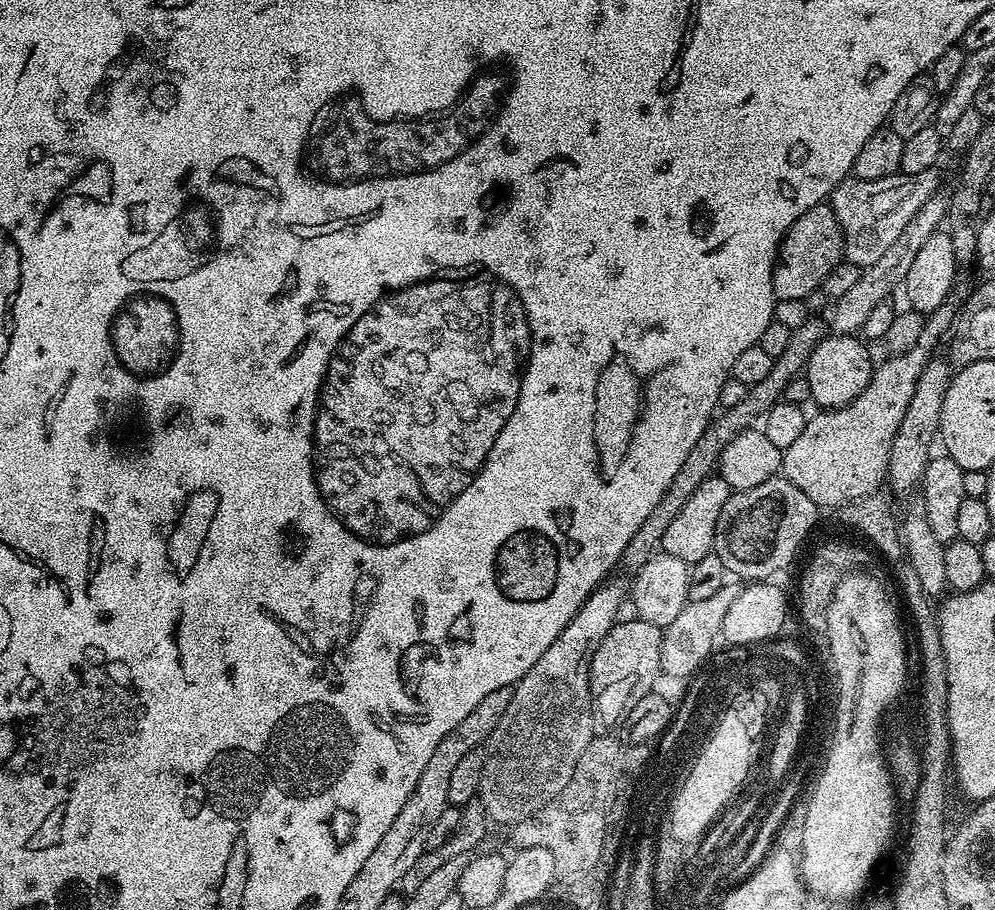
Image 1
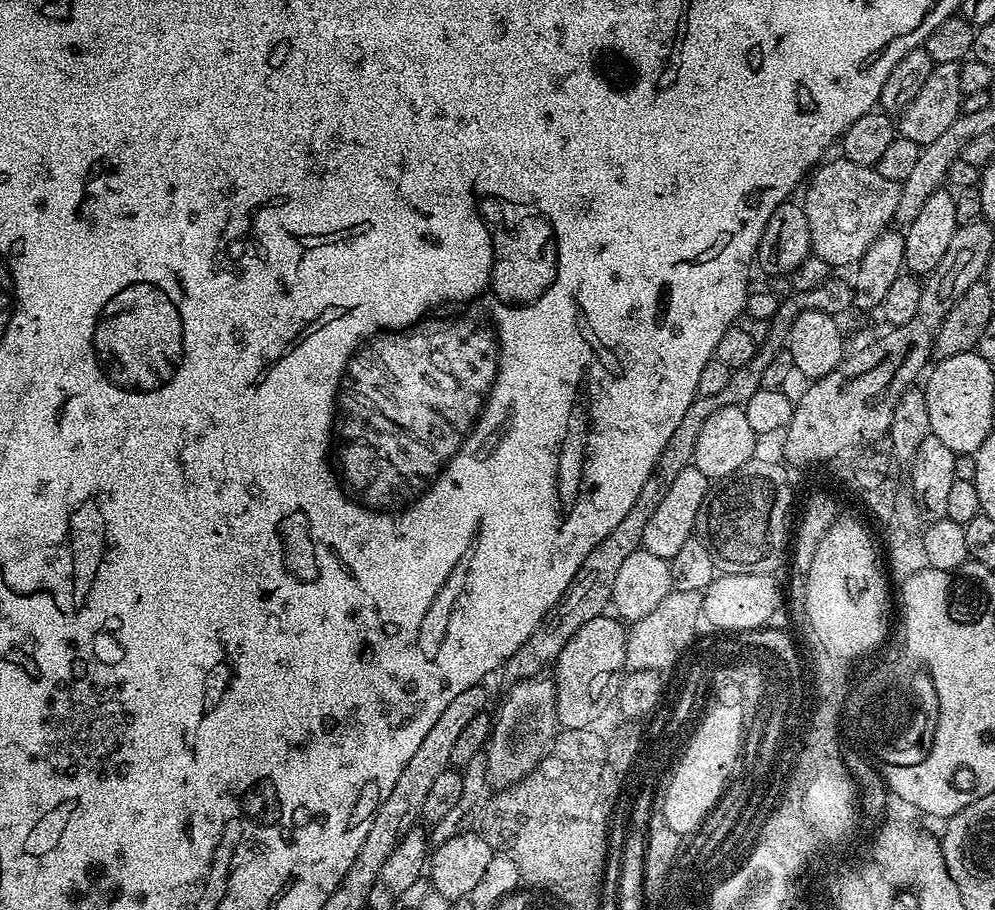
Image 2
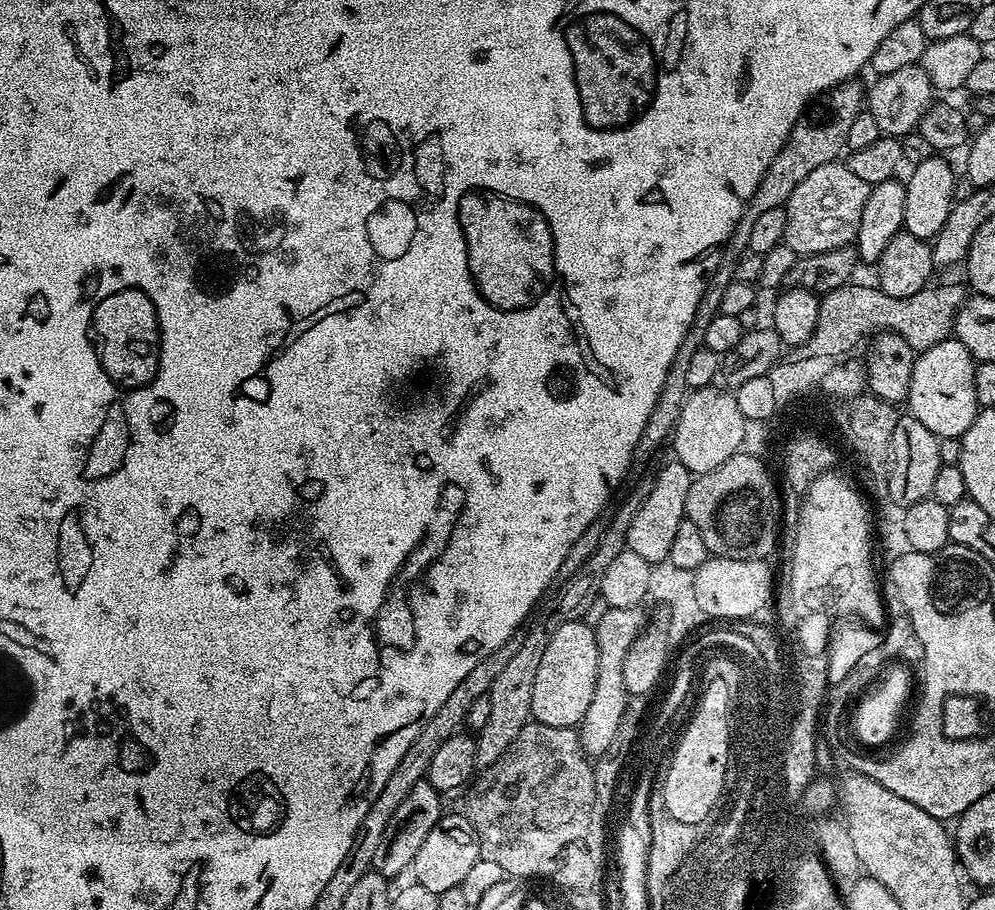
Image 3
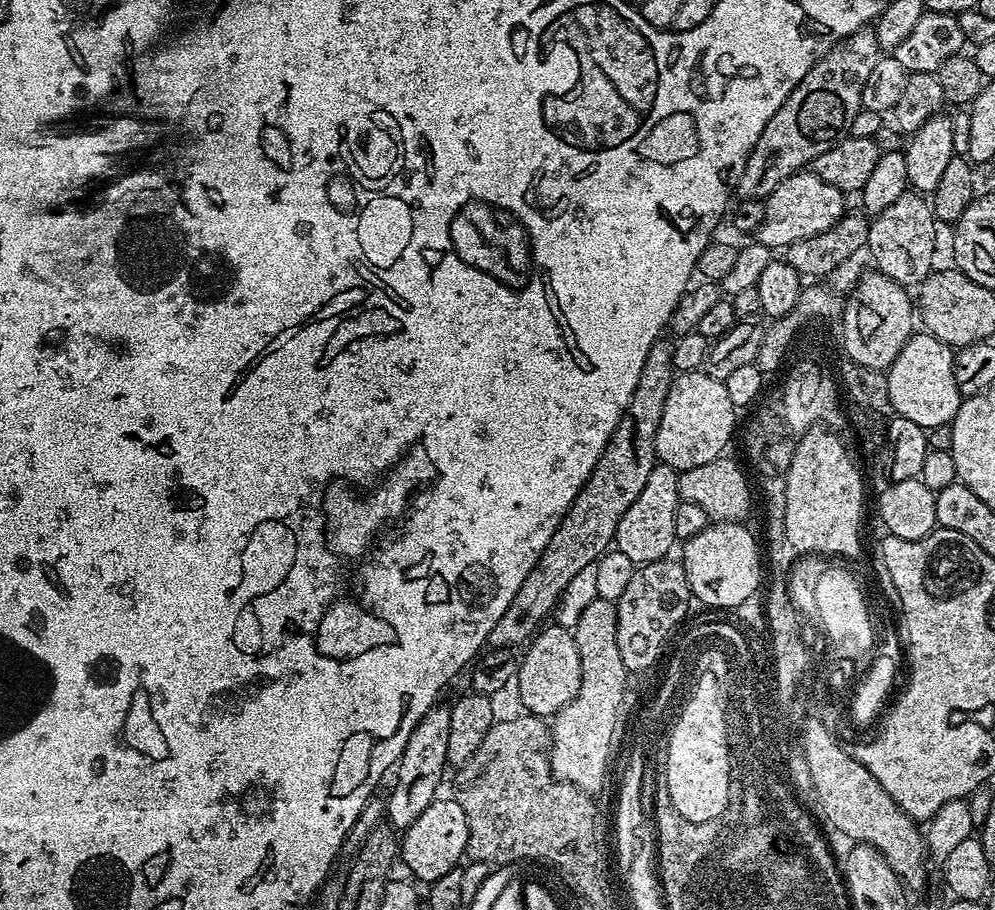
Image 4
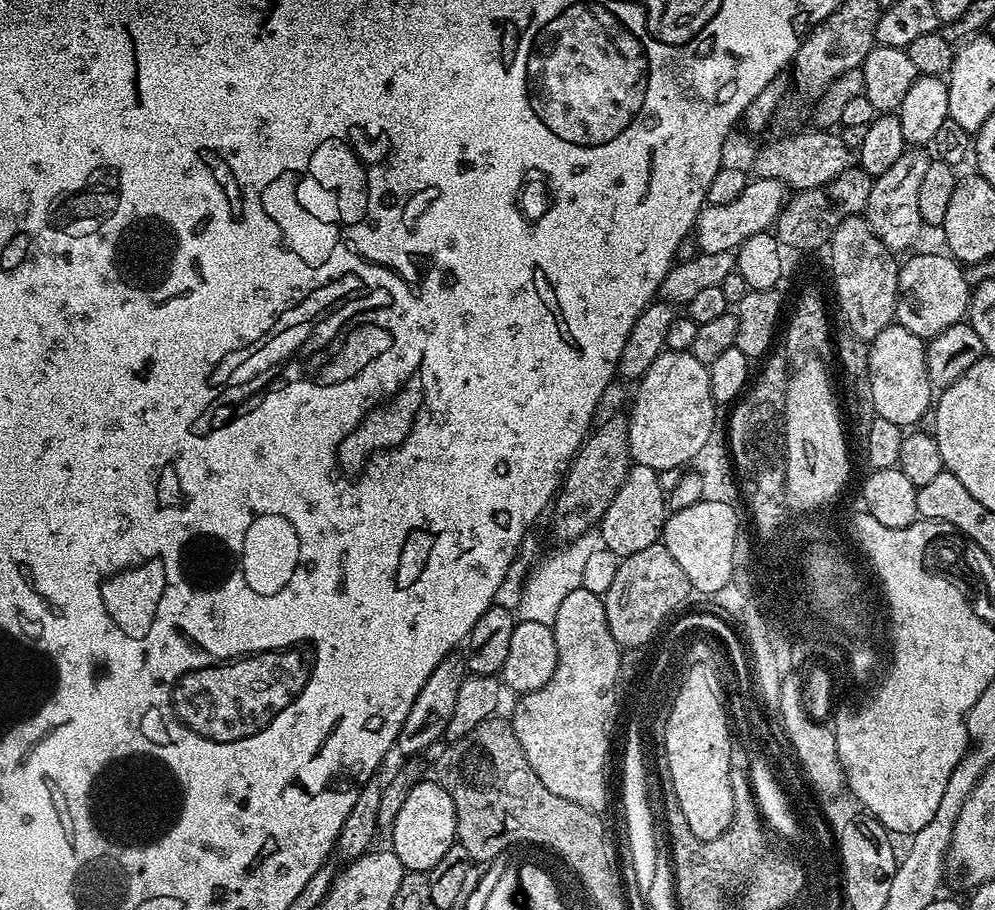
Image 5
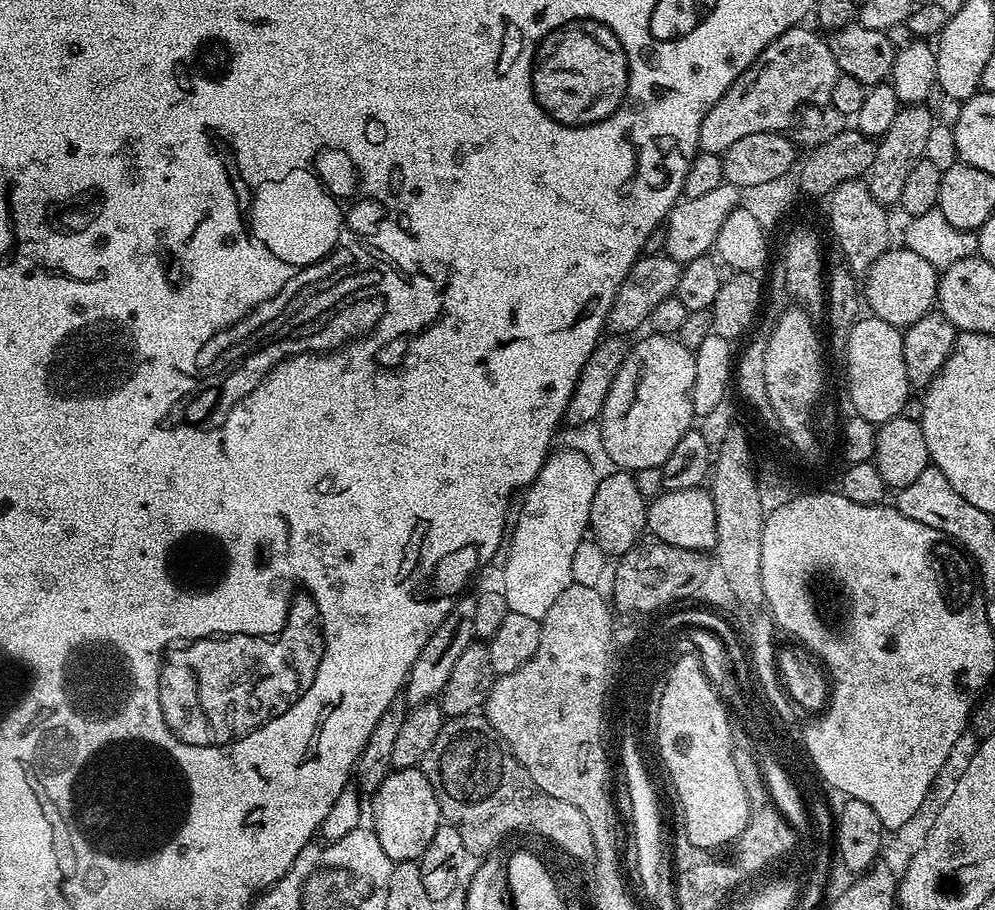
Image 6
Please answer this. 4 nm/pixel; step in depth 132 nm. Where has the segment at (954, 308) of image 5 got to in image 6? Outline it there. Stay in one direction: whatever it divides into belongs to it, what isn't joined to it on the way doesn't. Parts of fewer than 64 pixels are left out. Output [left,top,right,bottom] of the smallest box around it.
[862,246,939,330]

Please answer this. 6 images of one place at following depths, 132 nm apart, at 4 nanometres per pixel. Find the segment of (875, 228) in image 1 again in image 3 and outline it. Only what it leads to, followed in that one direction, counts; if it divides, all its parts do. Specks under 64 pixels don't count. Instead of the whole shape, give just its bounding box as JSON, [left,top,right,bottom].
[783,163,869,257]

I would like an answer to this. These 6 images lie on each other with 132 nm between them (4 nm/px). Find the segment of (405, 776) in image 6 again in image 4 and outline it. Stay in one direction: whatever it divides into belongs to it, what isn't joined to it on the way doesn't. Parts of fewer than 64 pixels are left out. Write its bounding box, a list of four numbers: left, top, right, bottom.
[398,798,468,882]

